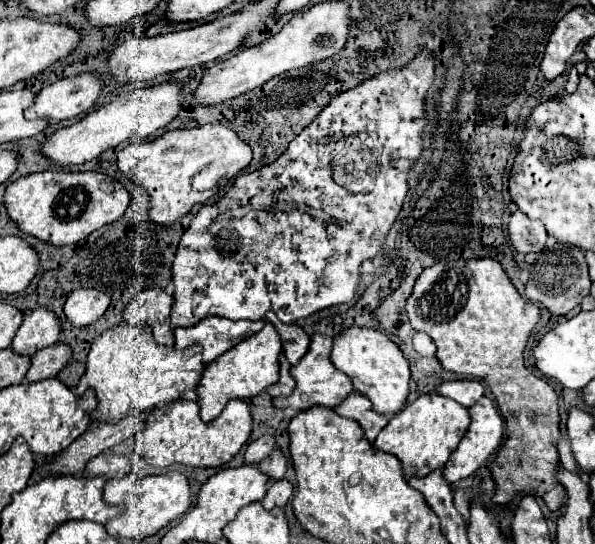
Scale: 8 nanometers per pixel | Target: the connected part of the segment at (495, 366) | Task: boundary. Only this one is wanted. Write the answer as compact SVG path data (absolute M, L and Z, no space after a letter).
M478 258L468 262L438 262L426 268L414 284L414 292L406 302L406 312L412 328L426 332L436 342L436 358L448 372L482 378L492 388L496 406L506 420L508 432L508 438L492 464L492 476L498 484L492 500L496 504L508 504L518 494L538 494L552 512L560 510L566 498L566 490L556 478L560 466L556 444L560 438L558 394L546 380L534 376L524 364L526 342L532 334L532 328L540 320L542 310L520 296L500 262L494 258Z

